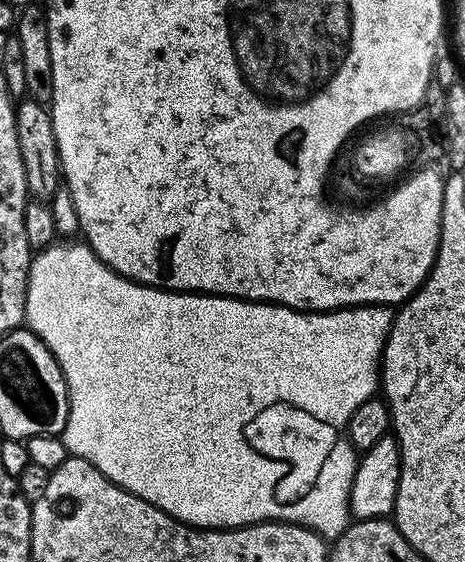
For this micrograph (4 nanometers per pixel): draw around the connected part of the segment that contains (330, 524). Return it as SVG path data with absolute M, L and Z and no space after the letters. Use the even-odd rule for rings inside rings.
M56 242L56 243L54 243L54 244L52 244L52 245L51 245L51 247L49 247L49 248L44 248L44 249L42 249L42 251L40 251L40 252L39 252L39 253L38 253L38 255L36 255L36 256L35 256L35 257L34 257L34 259L32 259L32 262L31 262L31 269L29 269L29 271L27 271L27 315L26 315L26 317L25 317L25 324L26 324L26 327L28 327L28 328L30 328L30 329L31 329L31 331L32 331L32 332L34 332L34 333L35 333L35 335L36 335L36 336L39 336L39 337L40 337L40 338L42 338L42 340L43 340L43 341L44 341L44 342L45 342L45 346L46 346L46 347L47 347L47 348L48 348L48 350L49 350L49 351L50 351L50 352L51 352L51 353L53 353L53 354L54 354L54 356L55 356L55 357L56 357L56 358L57 358L57 362L58 362L58 363L59 363L59 365L60 365L60 366L61 366L61 370L62 370L62 371L63 371L63 377L64 377L64 378L65 378L65 382L66 382L66 383L67 383L67 397L68 397L68 398L69 398L69 418L68 418L68 419L67 419L67 425L66 425L66 426L65 426L65 430L64 430L64 431L63 431L63 432L62 432L62 434L61 434L61 435L62 435L62 437L63 437L63 441L64 441L64 442L65 442L65 446L66 446L66 447L67 447L67 451L68 451L68 453L70 453L70 455L73 455L73 456L76 456L76 457L77 457L77 458L81 458L81 459L82 459L82 460L84 460L84 461L85 461L85 462L89 462L89 463L90 463L90 464L91 464L91 465L93 465L93 466L94 466L94 468L96 468L96 469L97 469L97 470L101 470L101 474L105 474L105 478L109 478L109 482L113 482L113 483L114 483L114 484L116 484L116 485L117 485L117 486L121 486L121 490L129 490L129 494L137 494L137 498L141 498L141 499L142 499L142 500L144 500L144 501L145 501L145 502L149 502L149 503L150 503L150 504L152 504L152 505L153 505L153 506L157 506L157 507L158 507L158 508L159 508L159 509L161 509L161 511L163 511L163 512L164 512L164 513L165 513L165 514L169 514L169 515L170 515L170 516L172 516L172 518L173 518L173 519L175 519L175 520L179 520L179 521L181 521L181 523L183 523L183 524L185 524L185 525L187 525L187 527L188 527L188 528L197 528L197 529L200 529L200 530L206 530L206 529L209 529L209 528L246 528L246 527L247 527L247 525L249 525L249 524L262 524L262 523L264 523L264 522L282 522L282 523L285 523L285 524L299 524L299 525L301 525L301 527L302 527L302 528L311 528L311 529L312 529L312 530L313 530L313 531L314 531L314 532L316 532L316 533L317 533L317 534L318 534L318 536L321 536L321 537L323 537L323 539L324 539L324 541L327 541L327 542L334 542L334 540L336 540L336 539L337 539L337 538L338 538L338 536L339 536L339 535L341 535L341 533L342 533L342 532L344 532L344 530L346 530L346 529L347 529L347 526L348 526L348 523L349 523L349 521L350 521L350 520L351 520L351 519L352 519L352 515L351 515L351 507L350 507L350 506L349 506L349 494L350 494L350 493L351 493L351 487L352 487L352 486L353 486L353 474L354 474L354 473L355 473L355 466L356 466L356 463L357 463L357 449L355 449L355 448L354 448L354 447L353 447L353 446L352 446L352 444L351 444L351 439L349 439L349 437L348 437L348 436L347 436L347 423L348 423L348 422L349 422L349 418L350 418L350 417L351 417L351 415L352 415L352 414L353 414L353 410L357 410L357 406L361 406L361 402L365 402L365 401L366 401L366 400L370 400L370 399L372 399L372 397L374 397L374 396L375 396L375 395L376 395L376 392L377 392L377 389L378 389L378 388L379 388L379 387L380 387L380 384L381 384L381 361L382 361L382 359L383 359L383 347L384 347L384 346L385 346L385 345L387 345L387 335L389 335L389 334L390 334L390 332L391 332L391 321L392 321L392 319L393 319L393 312L392 312L392 309L391 309L391 308L390 308L390 307L388 307L388 305L386 305L386 304L360 304L360 305L359 305L359 307L358 307L358 308L336 308L336 309L335 309L335 311L333 311L333 312L299 312L299 311L297 311L297 310L296 310L296 309L295 309L295 308L283 308L283 307L281 307L281 305L280 305L280 304L264 304L264 303L262 303L262 302L256 302L256 301L253 301L253 300L235 300L235 299L233 299L233 298L232 298L232 297L231 297L231 296L209 296L209 295L206 295L206 294L200 294L200 293L198 293L198 292L167 292L167 291L165 291L165 289L163 289L163 288L150 288L150 287L149 287L149 285L147 285L147 284L138 284L138 283L137 283L137 282L133 282L133 281L132 281L132 280L130 280L130 279L129 279L129 278L125 278L125 277L124 277L124 276L122 276L122 275L121 275L121 274L117 274L117 273L116 273L116 272L115 272L115 271L113 271L113 270L112 270L112 268L110 268L110 267L109 267L109 266L105 266L105 262L101 262L101 258L97 258L97 254L96 254L96 253L95 253L95 252L94 252L94 250L92 250L92 248L91 248L91 247L89 247L89 246L88 246L88 244L86 244L86 242L78 242L78 243L79 243L79 244L71 244L71 243L75 243L75 242Z

